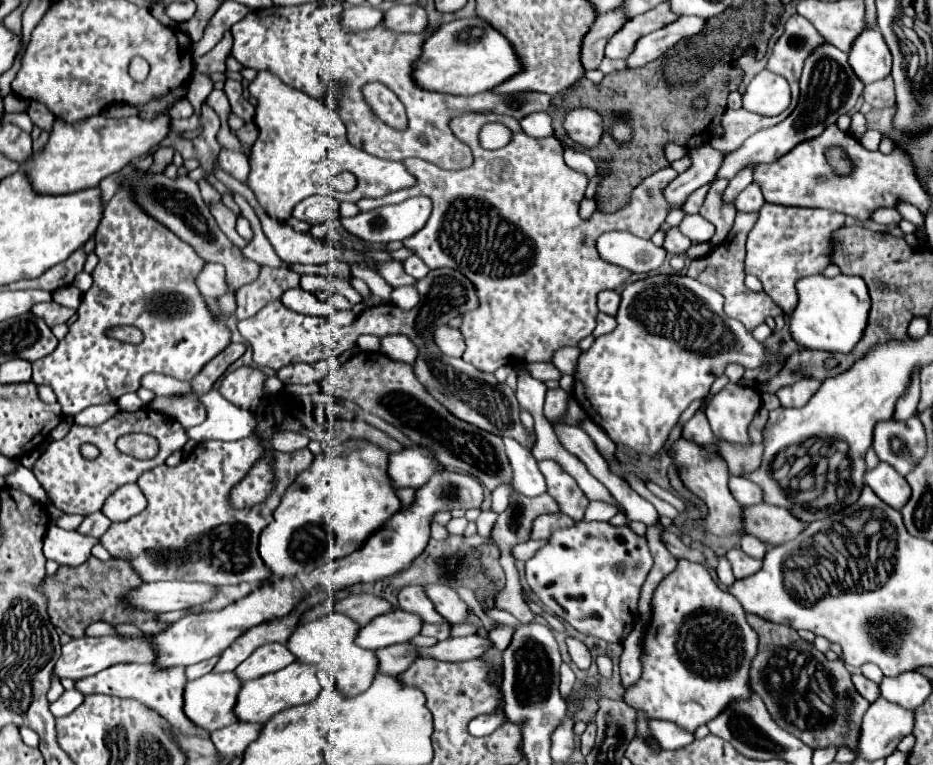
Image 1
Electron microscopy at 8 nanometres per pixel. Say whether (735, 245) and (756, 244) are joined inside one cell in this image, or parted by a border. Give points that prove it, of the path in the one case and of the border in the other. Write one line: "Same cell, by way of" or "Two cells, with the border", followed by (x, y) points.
Two cells, with the border (746, 274), (746, 240), (749, 231), (753, 229), (755, 223), (757, 222), (758, 212)

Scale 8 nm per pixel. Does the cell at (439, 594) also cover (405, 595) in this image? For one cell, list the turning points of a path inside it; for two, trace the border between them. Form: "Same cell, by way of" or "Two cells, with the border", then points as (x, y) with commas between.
Two cells, with the border (423, 586), (423, 589), (425, 590), (427, 597), (433, 602), (434, 608), (437, 609), (437, 611), (443, 617), (445, 617), (447, 623)

